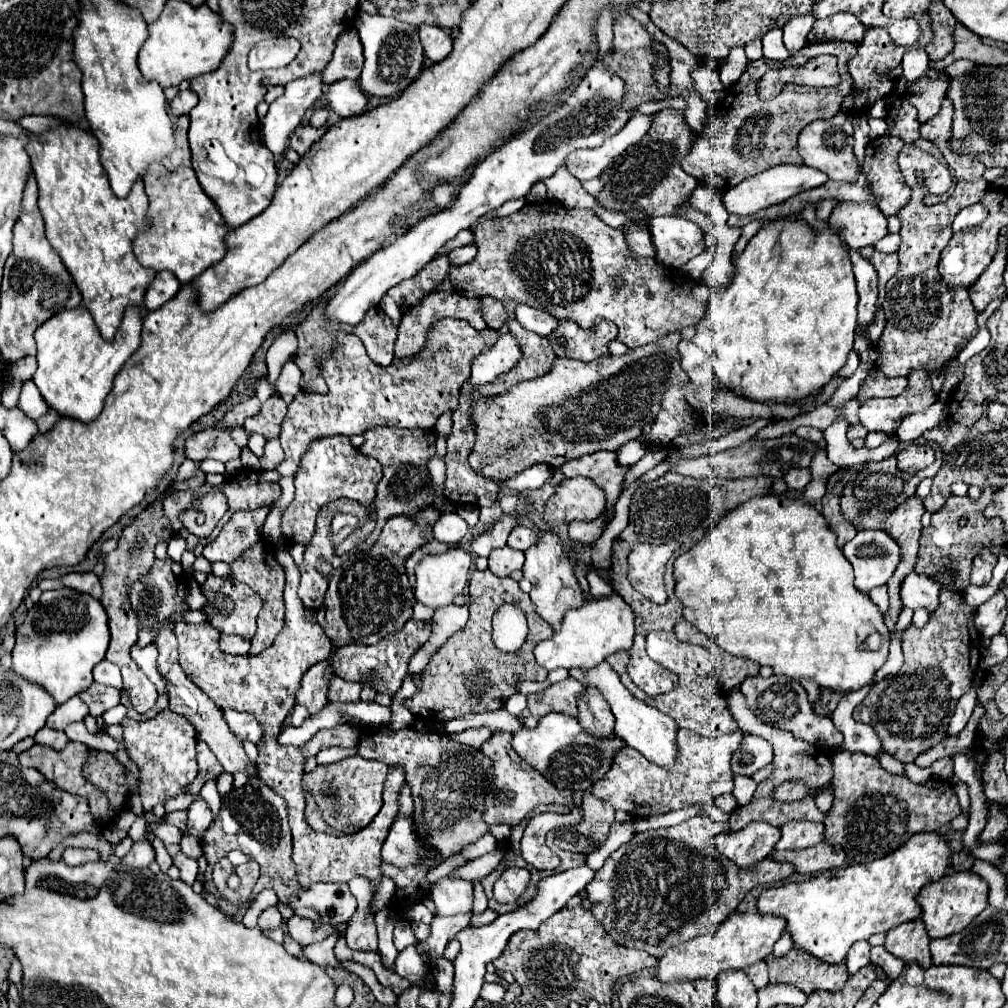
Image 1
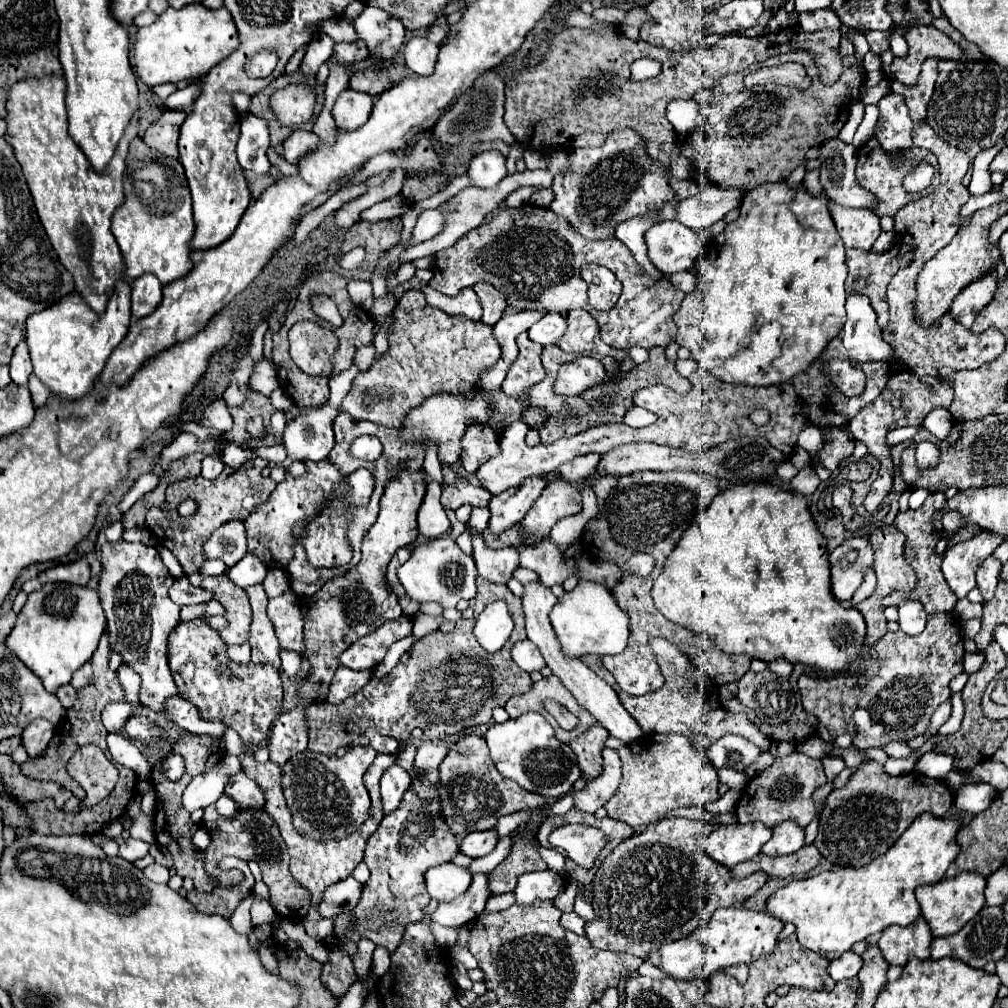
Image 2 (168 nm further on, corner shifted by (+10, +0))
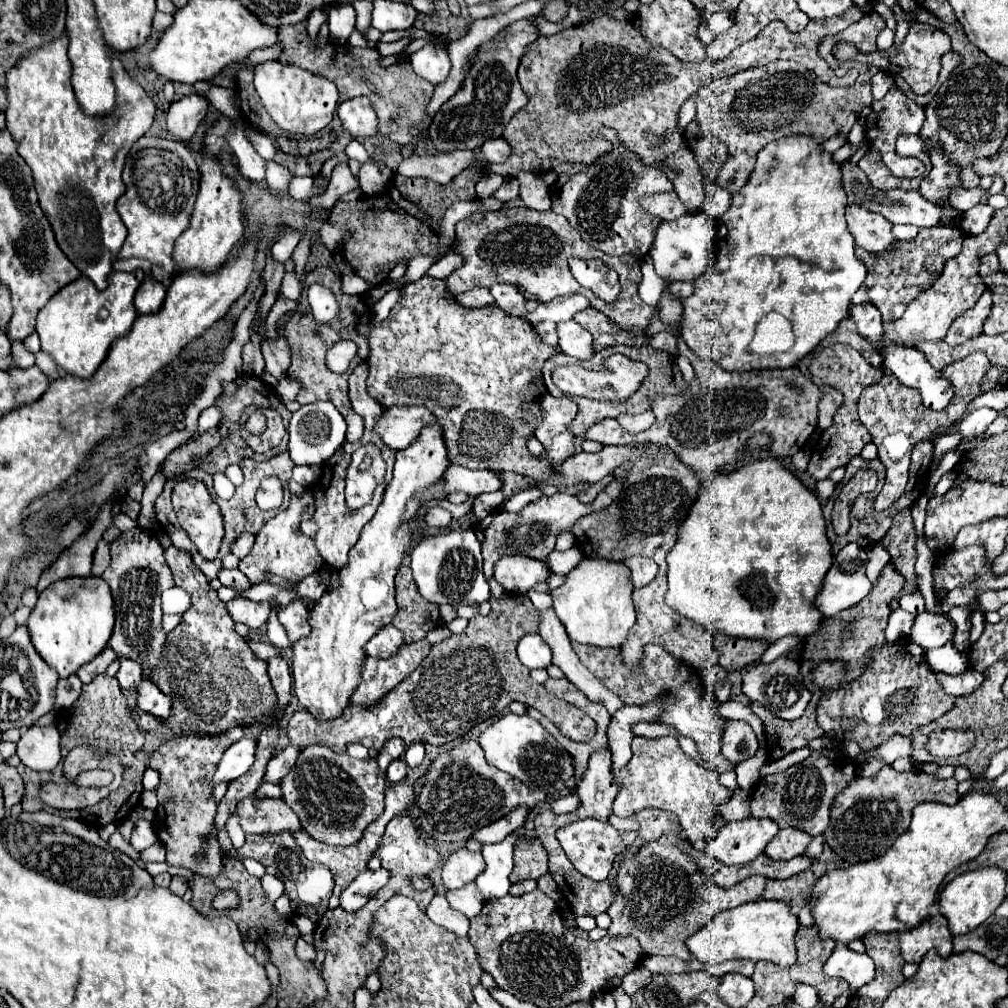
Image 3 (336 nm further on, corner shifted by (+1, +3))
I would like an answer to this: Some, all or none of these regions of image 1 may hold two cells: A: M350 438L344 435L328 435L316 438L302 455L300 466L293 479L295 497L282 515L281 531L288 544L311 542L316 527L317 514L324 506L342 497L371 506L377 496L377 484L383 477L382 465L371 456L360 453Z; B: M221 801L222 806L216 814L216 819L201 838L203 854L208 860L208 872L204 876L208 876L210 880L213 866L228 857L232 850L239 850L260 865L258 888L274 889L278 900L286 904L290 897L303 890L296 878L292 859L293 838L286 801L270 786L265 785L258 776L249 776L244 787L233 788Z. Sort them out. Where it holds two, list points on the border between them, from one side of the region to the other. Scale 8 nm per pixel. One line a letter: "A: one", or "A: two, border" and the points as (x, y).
A: one
B: one

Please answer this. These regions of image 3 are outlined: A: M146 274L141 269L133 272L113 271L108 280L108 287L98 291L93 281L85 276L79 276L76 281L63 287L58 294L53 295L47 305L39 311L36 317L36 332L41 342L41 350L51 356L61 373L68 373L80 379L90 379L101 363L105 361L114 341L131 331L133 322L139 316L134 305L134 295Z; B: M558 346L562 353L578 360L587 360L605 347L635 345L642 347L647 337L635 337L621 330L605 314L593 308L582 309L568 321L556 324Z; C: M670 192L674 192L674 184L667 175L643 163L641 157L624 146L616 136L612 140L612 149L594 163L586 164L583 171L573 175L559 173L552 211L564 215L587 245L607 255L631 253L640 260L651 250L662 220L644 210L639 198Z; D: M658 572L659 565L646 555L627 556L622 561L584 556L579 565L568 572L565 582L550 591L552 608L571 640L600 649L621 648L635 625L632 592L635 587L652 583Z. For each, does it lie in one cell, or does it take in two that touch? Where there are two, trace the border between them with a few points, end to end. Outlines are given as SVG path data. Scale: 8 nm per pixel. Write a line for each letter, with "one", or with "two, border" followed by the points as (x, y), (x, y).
A: one
B: two, border (572, 319), (576, 320), (590, 334), (592, 339), (591, 346), (594, 351)
C: one
D: two, border (620, 561), (627, 568), (630, 582), (634, 587)

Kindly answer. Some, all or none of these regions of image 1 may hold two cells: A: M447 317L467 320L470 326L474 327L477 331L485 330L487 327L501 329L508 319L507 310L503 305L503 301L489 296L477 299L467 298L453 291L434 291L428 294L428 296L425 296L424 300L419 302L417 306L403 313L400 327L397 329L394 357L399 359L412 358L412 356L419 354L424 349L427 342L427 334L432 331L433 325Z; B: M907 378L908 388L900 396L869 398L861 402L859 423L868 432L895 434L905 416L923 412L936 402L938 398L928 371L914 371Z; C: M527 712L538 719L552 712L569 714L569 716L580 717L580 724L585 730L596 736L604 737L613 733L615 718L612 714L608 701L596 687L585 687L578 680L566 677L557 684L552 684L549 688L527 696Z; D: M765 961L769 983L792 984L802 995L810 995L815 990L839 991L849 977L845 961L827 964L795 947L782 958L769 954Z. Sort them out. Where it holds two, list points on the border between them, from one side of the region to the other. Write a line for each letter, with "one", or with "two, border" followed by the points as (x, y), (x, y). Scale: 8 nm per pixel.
A: two, border (479, 299), (478, 308), (487, 326)
B: one
C: two, border (585, 687), (576, 702), (577, 716)
D: one

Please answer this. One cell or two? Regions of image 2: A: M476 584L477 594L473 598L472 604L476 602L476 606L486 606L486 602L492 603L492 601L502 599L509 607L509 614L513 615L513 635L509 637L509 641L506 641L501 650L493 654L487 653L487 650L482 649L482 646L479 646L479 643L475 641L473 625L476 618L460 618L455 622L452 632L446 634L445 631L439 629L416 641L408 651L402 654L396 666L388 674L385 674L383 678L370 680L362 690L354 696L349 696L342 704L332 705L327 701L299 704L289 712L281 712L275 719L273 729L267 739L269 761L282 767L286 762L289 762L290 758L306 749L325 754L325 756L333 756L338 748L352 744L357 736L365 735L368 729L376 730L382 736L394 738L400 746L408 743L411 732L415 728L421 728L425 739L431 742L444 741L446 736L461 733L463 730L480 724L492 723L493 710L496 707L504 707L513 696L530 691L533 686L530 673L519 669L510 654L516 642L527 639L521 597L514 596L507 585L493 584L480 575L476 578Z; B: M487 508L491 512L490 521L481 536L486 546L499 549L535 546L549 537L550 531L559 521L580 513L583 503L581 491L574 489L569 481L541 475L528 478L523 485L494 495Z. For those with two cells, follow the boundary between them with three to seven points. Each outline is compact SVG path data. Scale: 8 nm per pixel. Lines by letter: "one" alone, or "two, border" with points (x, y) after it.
A: two, border (306, 704), (303, 714), (306, 723), (307, 748)
B: two, border (550, 479), (520, 521), (497, 534), (487, 528)

